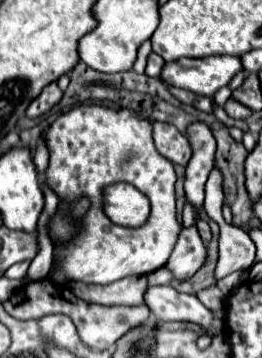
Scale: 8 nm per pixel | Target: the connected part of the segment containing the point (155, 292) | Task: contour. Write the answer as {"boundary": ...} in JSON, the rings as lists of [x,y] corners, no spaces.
{"boundary":[[[163,285],[163,287],[149,287],[149,291],[145,293],[145,301],[147,307],[151,309],[152,324],[156,328],[155,319],[167,323],[193,321],[205,327],[211,337],[221,335],[223,321],[215,319],[213,313],[197,299],[197,295],[179,293],[171,285]]]}

